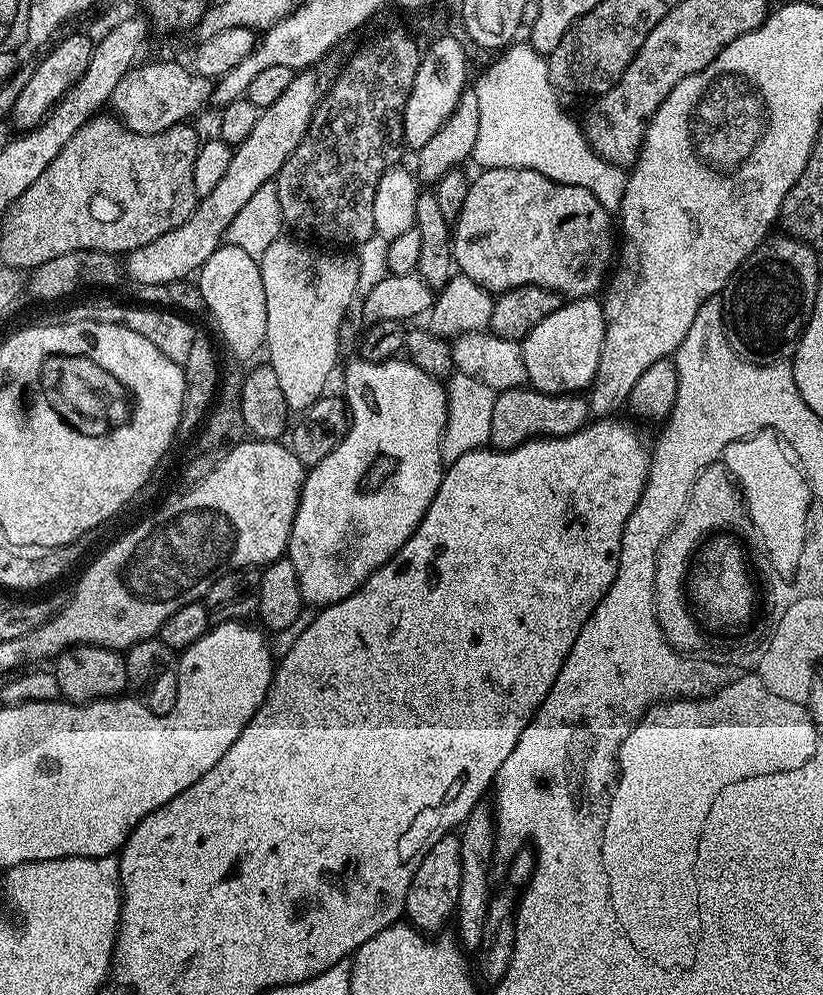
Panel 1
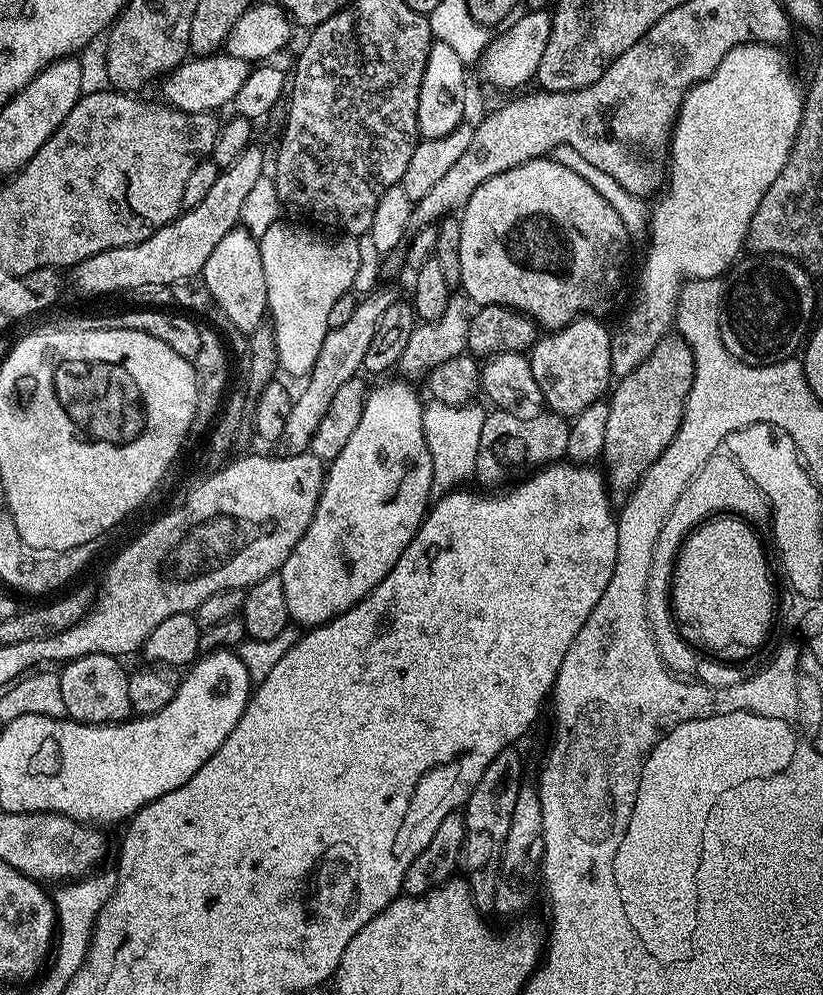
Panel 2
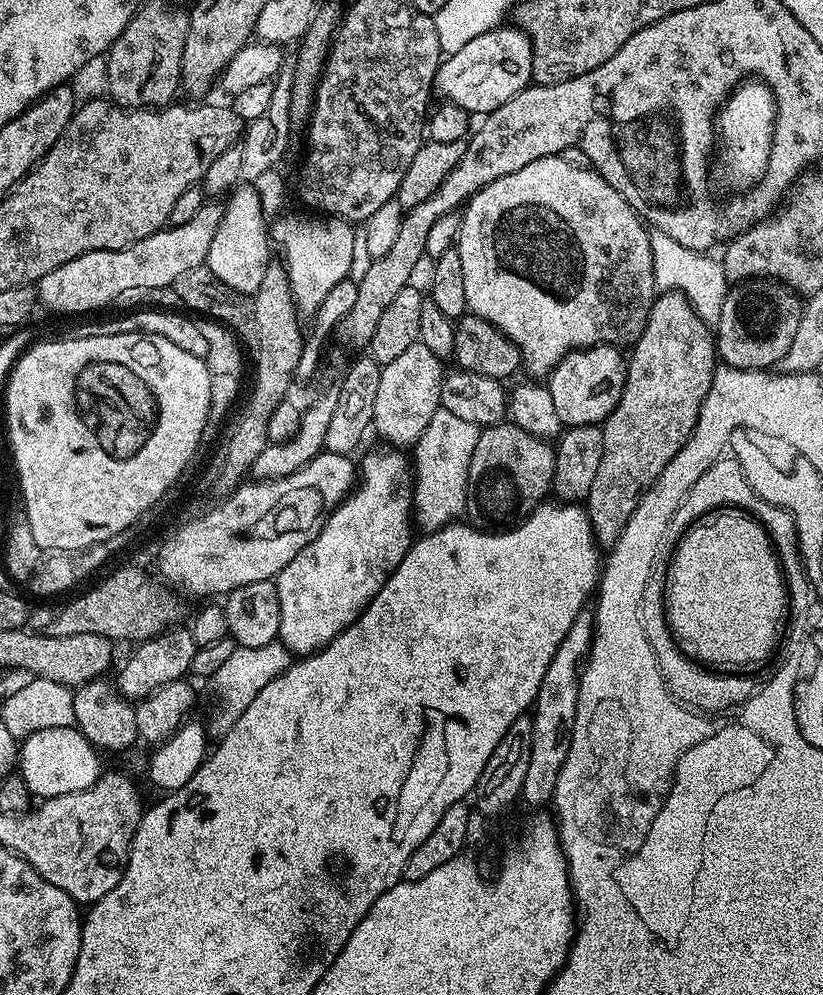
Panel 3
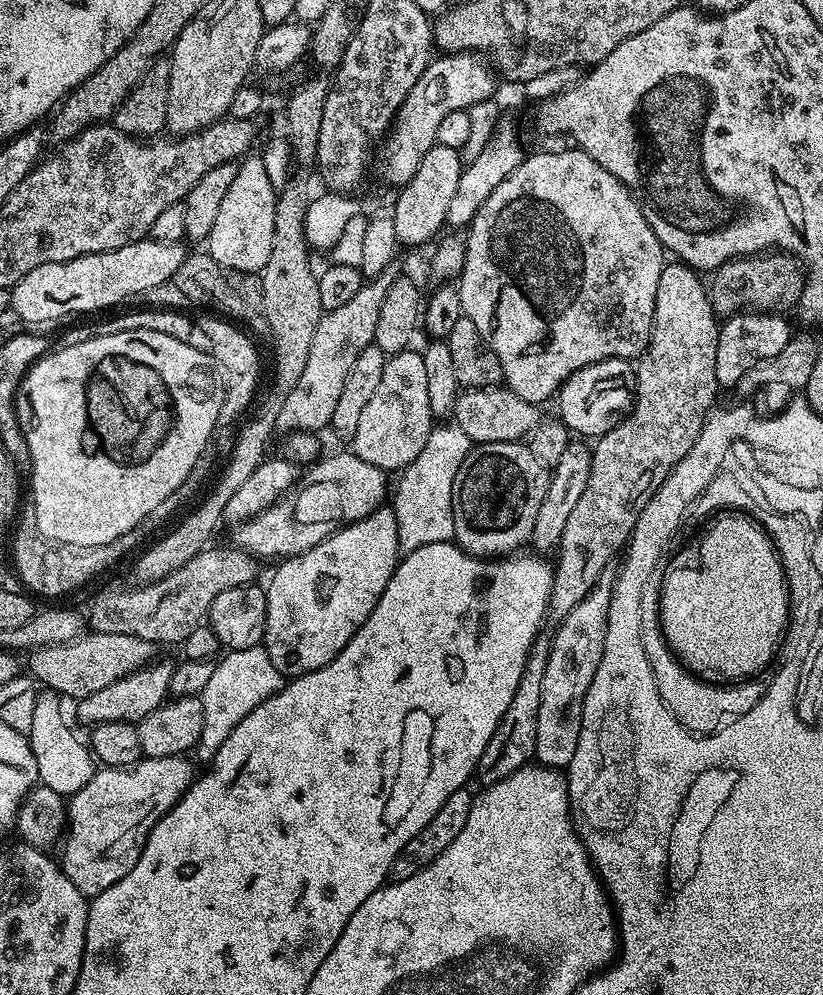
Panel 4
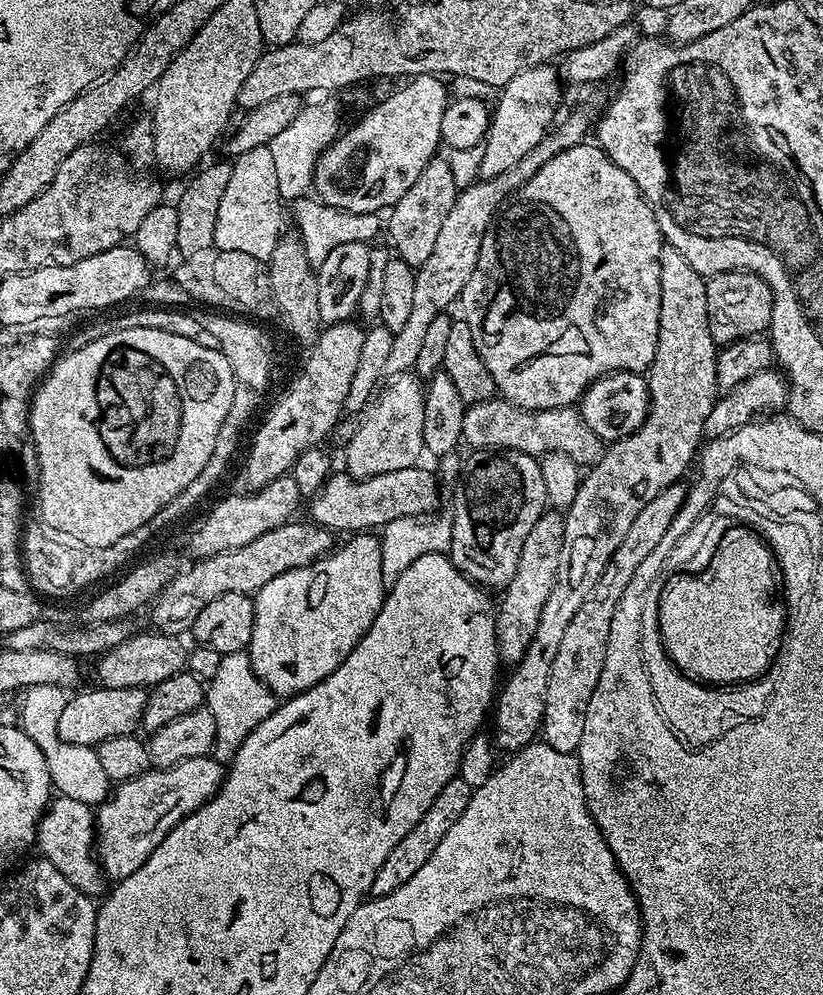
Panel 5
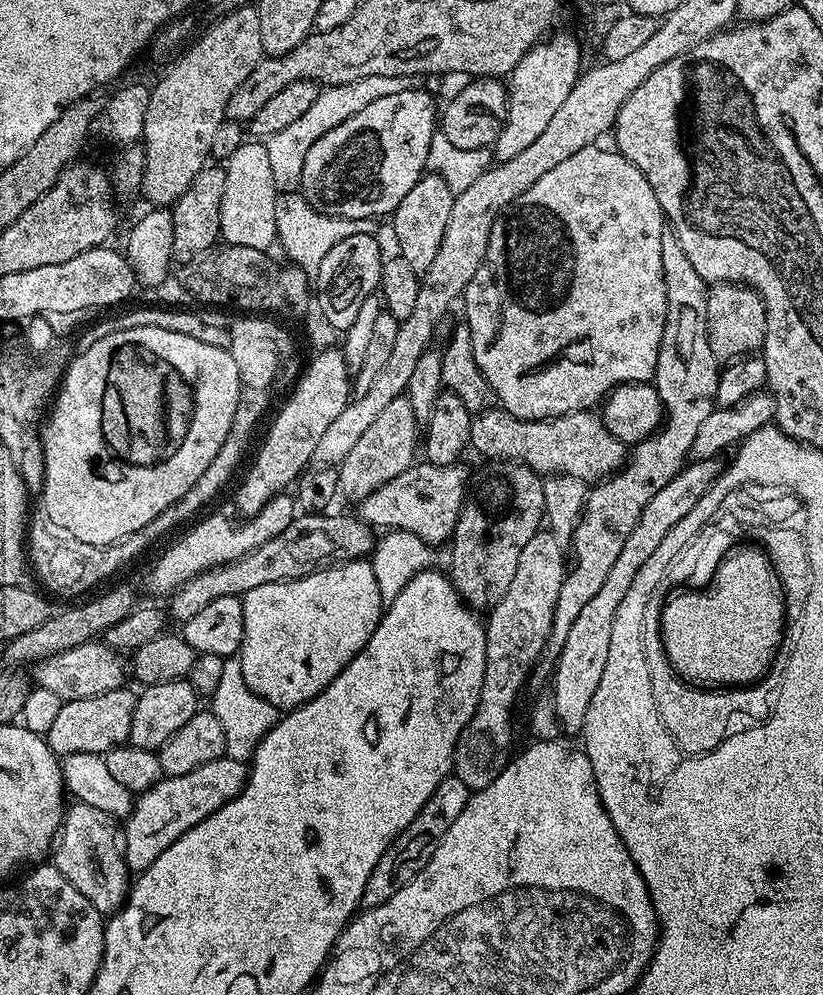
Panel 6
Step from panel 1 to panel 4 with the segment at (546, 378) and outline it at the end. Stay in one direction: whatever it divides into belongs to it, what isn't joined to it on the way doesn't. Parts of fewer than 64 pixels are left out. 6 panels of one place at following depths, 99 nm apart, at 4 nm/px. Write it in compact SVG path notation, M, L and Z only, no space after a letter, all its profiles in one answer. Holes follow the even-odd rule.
M610 358L609 360L603 360L602 362L594 362L590 366L586 366L582 370L578 370L574 375L571 376L560 388L558 393L558 401L560 400L560 412L558 412L559 419L563 420L564 425L568 427L569 433L578 435L580 438L588 438L584 436L592 436L591 438L599 438L607 434L609 430L616 427L629 412L632 411L632 402L636 398L636 369L627 360L619 360L618 358Z

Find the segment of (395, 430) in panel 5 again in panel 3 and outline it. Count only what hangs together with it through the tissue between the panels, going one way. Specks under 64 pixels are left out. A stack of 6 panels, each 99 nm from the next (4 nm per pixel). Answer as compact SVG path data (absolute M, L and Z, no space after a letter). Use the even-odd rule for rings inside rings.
M416 343L409 348L399 358L394 358L394 362L383 365L378 378L378 398L374 401L374 418L372 428L374 432L384 439L385 445L399 448L401 450L411 449L422 438L422 430L430 426L430 418L440 409L440 387L446 375L446 368L443 368L441 357L435 356L430 350L430 346Z

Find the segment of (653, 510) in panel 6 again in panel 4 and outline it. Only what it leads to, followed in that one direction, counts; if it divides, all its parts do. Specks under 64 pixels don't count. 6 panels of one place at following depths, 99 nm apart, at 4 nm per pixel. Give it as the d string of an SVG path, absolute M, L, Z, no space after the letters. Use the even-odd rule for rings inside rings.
M615 563L608 564L598 574L598 582L559 621L556 628L556 637L551 637L550 658L546 662L546 678L542 678L542 702L538 705L538 734L536 735L535 759L546 768L557 770L567 769L568 764L574 758L574 750L578 750L578 734L582 730L582 706L586 702L586 690L590 690L590 682L594 682L594 674L598 670L598 662L602 662L602 654L606 646L606 622L610 614L610 598L614 594L614 582L618 568Z

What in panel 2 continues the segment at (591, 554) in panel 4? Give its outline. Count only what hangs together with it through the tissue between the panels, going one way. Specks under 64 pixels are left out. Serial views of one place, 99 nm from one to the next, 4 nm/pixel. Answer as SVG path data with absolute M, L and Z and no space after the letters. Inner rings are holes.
M679 334L665 336L663 342L629 376L619 377L618 383L610 392L612 400L607 401L610 418L606 418L606 442L602 457L603 463L605 462L602 464L602 468L606 473L606 483L613 493L627 494L631 492L636 483L646 474L648 467L660 457L662 450L666 450L666 446L670 446L674 434L678 434L686 398L690 394L690 386L693 382L694 354L687 342L684 341L684 337Z

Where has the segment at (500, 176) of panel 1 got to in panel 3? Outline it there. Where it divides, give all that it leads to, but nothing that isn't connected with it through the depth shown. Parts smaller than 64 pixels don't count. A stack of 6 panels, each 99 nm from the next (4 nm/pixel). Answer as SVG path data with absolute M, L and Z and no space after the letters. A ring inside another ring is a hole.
M563 155L538 158L530 162L530 166L522 166L522 170L514 170L514 174L506 174L490 182L485 188L479 188L463 205L460 235L454 245L462 258L468 312L482 317L483 320L489 320L495 328L502 330L502 334L506 334L506 338L510 338L510 342L514 342L514 346L518 346L523 371L528 371L532 375L529 377L532 378L547 378L566 354L576 352L580 348L593 348L595 344L635 344L646 326L652 302L658 295L654 278L654 258L648 237L649 229L645 221L632 209L630 202L626 202L626 198L622 198L622 194L614 190L614 186L610 186L601 178L599 172L583 163L575 164L572 160L564 159L568 158Z

